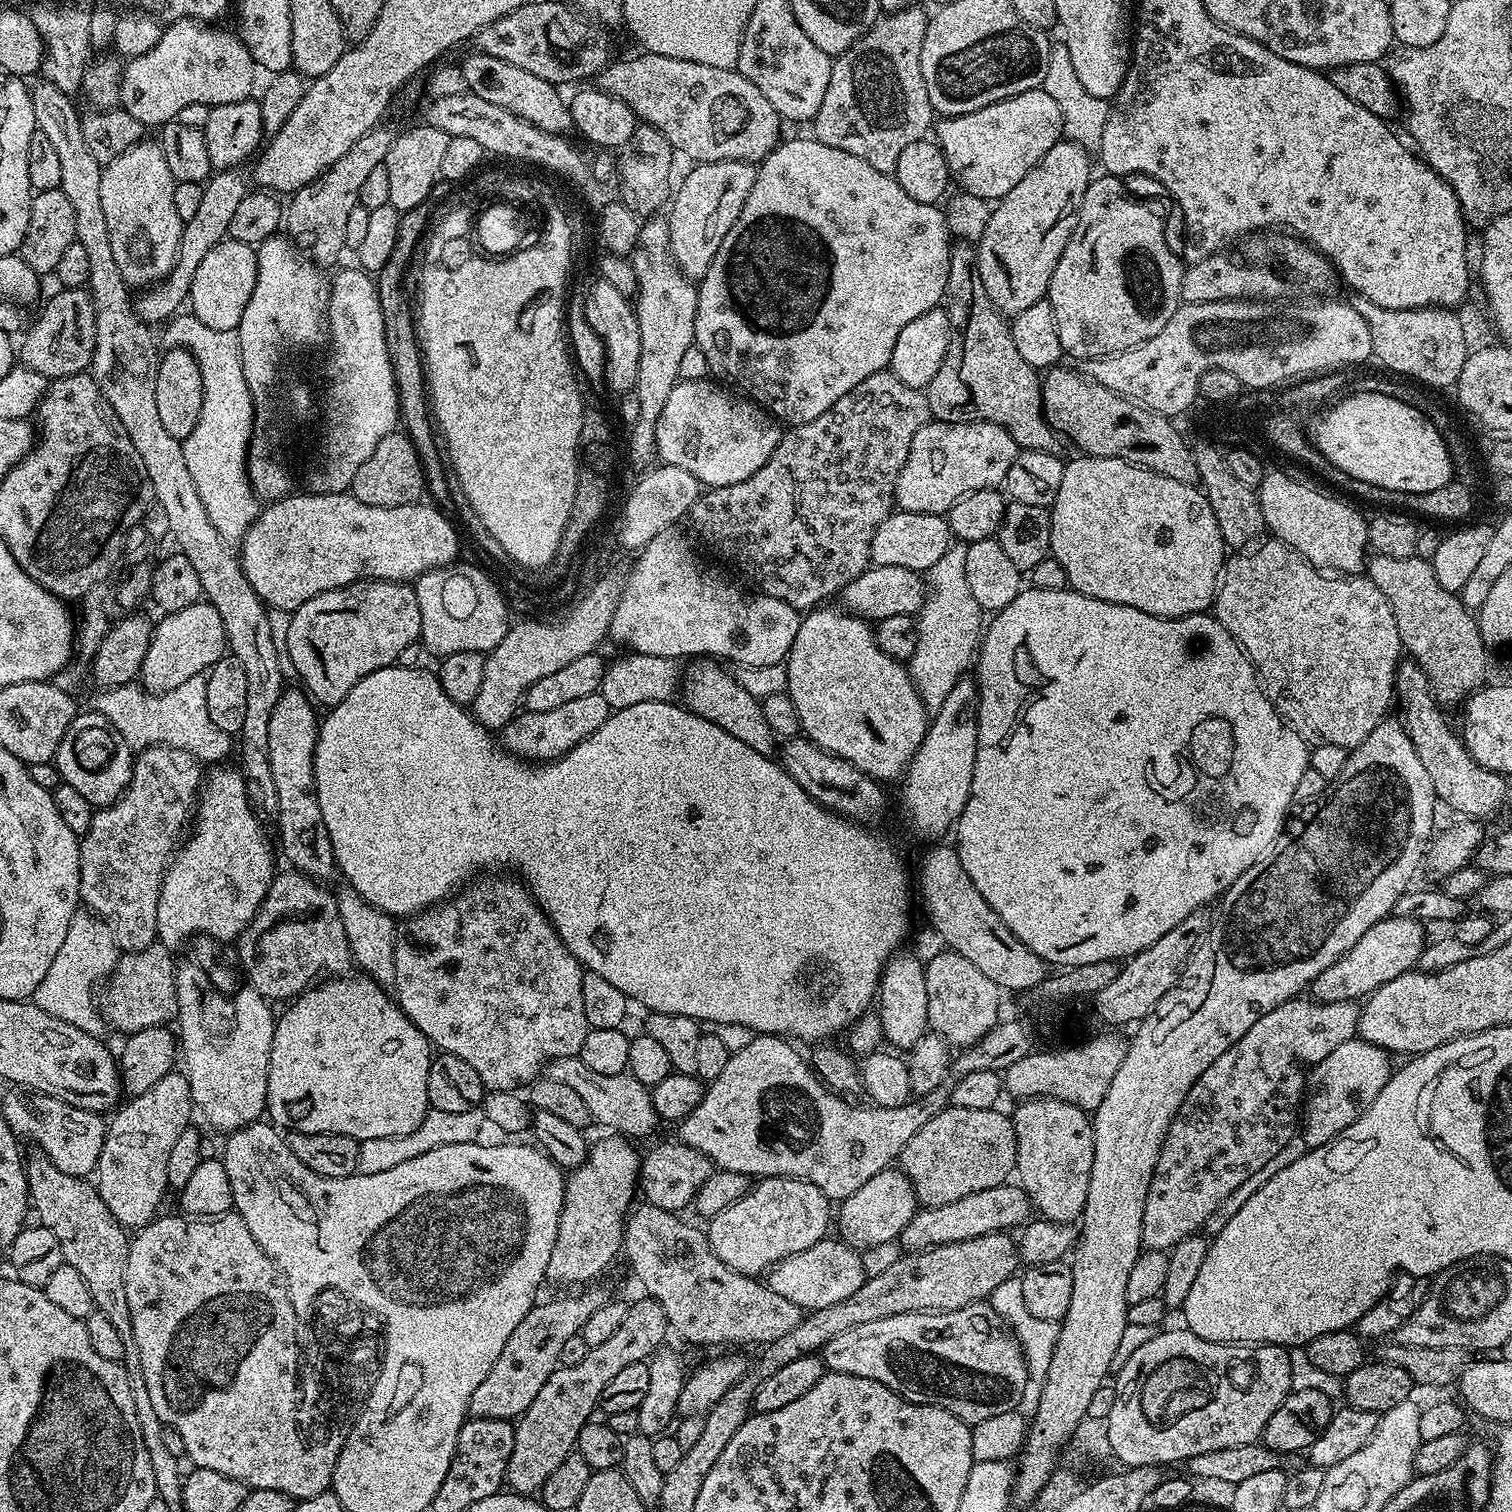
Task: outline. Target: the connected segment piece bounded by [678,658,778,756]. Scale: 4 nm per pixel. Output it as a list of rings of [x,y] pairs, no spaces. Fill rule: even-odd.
[[[696,658],[691,661],[692,664],[688,669],[683,669],[682,679],[678,684],[678,692],[682,699],[683,707],[689,712],[693,712],[696,716],[706,718],[710,722],[714,722],[714,726],[722,726],[722,730],[726,730],[726,734],[734,734],[734,738],[738,738],[738,742],[746,742],[746,746],[750,746],[750,750],[758,750],[758,754],[763,756],[772,756],[777,751],[778,740],[776,744],[776,736],[772,733],[772,728],[768,725],[768,716],[764,713],[764,708],[757,697],[751,696],[744,687],[736,680],[735,675],[723,663],[717,662],[712,658]]]

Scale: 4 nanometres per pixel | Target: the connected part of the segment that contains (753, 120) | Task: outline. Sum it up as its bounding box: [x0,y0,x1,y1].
[594,52,782,164]

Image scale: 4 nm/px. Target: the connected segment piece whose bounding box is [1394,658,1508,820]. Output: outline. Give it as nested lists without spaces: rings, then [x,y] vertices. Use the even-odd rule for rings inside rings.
[[[1411,658],[1401,659],[1396,667],[1394,700],[1404,711],[1408,734],[1414,742],[1418,758],[1422,758],[1422,766],[1426,766],[1426,774],[1430,774],[1430,782],[1434,782],[1437,801],[1452,812],[1461,812],[1459,815],[1464,818],[1484,820],[1484,817],[1494,815],[1508,796],[1508,784],[1504,781],[1507,779],[1501,773],[1491,772],[1473,761],[1461,737],[1452,733],[1447,718],[1440,713],[1443,712],[1441,705],[1432,695],[1426,674]]]

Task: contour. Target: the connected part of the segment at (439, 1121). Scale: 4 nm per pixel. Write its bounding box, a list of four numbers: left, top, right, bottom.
[358,1107,486,1174]

